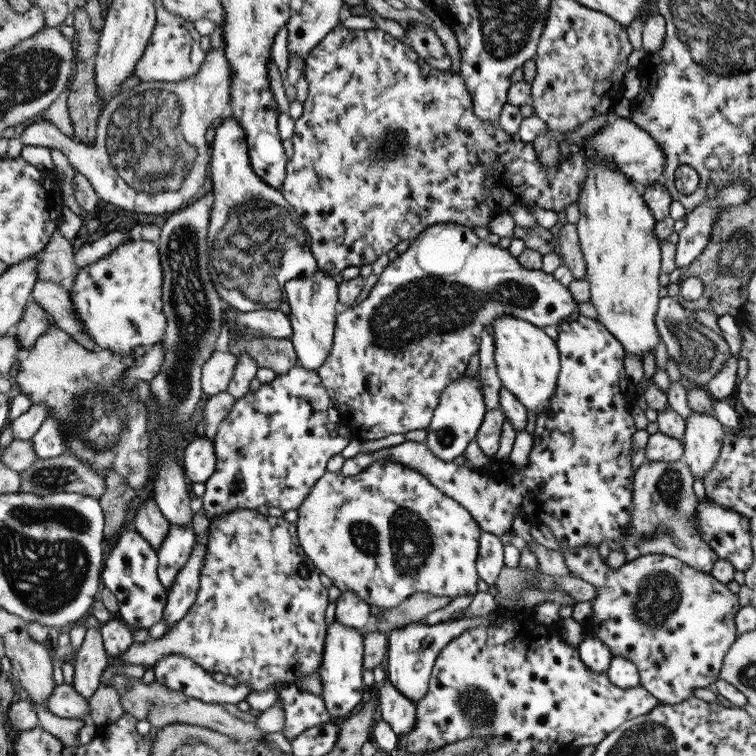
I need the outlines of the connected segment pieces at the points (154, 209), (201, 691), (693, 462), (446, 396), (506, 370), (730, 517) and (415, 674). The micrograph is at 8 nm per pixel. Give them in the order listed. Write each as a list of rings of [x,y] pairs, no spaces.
[[[222,48],[209,51],[200,71],[182,82],[140,82],[127,85],[99,114],[94,144],[77,146],[62,134],[52,122],[34,119],[26,123],[17,137],[22,146],[45,146],[62,151],[78,173],[83,174],[106,203],[140,214],[164,214],[188,206],[204,184],[206,170],[211,161],[210,145],[206,142],[207,128],[218,117],[228,117],[230,112],[230,70]]]
[[[169,656],[163,661],[159,661],[157,665],[152,667],[155,675],[155,681],[171,690],[178,690],[186,694],[186,696],[197,698],[202,702],[214,704],[237,704],[245,700],[248,694],[253,692],[249,684],[238,684],[237,686],[228,686],[225,683],[216,683],[211,673],[206,672],[202,666],[198,666],[196,662],[189,660],[187,657]]]
[[[693,412],[685,421],[684,453],[680,457],[680,461],[685,466],[688,466],[694,479],[699,478],[703,480],[711,472],[711,469],[714,469],[716,460],[718,460],[718,455],[720,455],[720,450],[722,449],[725,434],[725,427],[715,417],[708,414]]]
[[[480,372],[473,377],[466,374],[452,384],[448,384],[442,394],[438,407],[435,408],[432,421],[427,426],[425,444],[434,456],[440,460],[451,462],[454,458],[464,455],[468,444],[475,439],[480,430],[487,408],[484,405],[484,390],[480,386]]]
[[[500,316],[492,322],[494,331],[494,362],[501,383],[512,392],[526,411],[548,417],[551,414],[551,400],[561,368],[560,353],[556,342],[542,328],[514,318]]]
[[[708,496],[703,501],[698,500],[698,531],[710,549],[718,554],[718,558],[728,560],[736,570],[746,572],[752,566],[753,551],[751,548],[750,520],[734,510],[726,510],[718,506]]]
[[[503,609],[492,611],[486,617],[464,617],[460,620],[442,621],[434,625],[425,624],[423,620],[410,622],[406,626],[392,630],[388,633],[388,654],[386,654],[384,663],[387,680],[400,694],[404,694],[408,700],[412,700],[416,705],[416,702],[420,702],[428,694],[432,668],[434,668],[438,654],[448,642],[452,642],[462,632],[466,632],[470,628],[476,628],[476,626],[490,626],[492,622],[498,623],[499,626],[511,624],[514,621],[514,613],[516,612],[517,609]]]

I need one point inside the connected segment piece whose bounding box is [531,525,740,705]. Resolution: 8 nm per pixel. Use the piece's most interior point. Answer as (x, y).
(675, 623)

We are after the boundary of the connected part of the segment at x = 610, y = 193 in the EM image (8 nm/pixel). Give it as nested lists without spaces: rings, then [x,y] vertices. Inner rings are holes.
[[[600,158],[588,160],[588,178],[577,201],[581,215],[575,224],[586,263],[585,279],[590,284],[590,301],[598,313],[596,319],[622,344],[625,354],[638,356],[640,361],[644,360],[648,352],[656,350],[661,339],[654,318],[658,312],[658,292],[663,290],[659,281],[661,250],[655,234],[657,221],[644,203],[645,188],[642,184],[630,182],[610,162],[604,162]]]

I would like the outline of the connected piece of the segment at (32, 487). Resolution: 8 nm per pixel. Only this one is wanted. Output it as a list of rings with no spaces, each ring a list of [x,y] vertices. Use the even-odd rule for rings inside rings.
[[[68,452],[56,457],[40,458],[35,464],[19,474],[20,489],[18,492],[30,492],[30,494],[36,494],[36,496],[56,494],[56,492],[76,492],[82,494],[82,496],[92,496],[92,498],[100,500],[100,496],[107,488],[105,480],[82,462]]]

